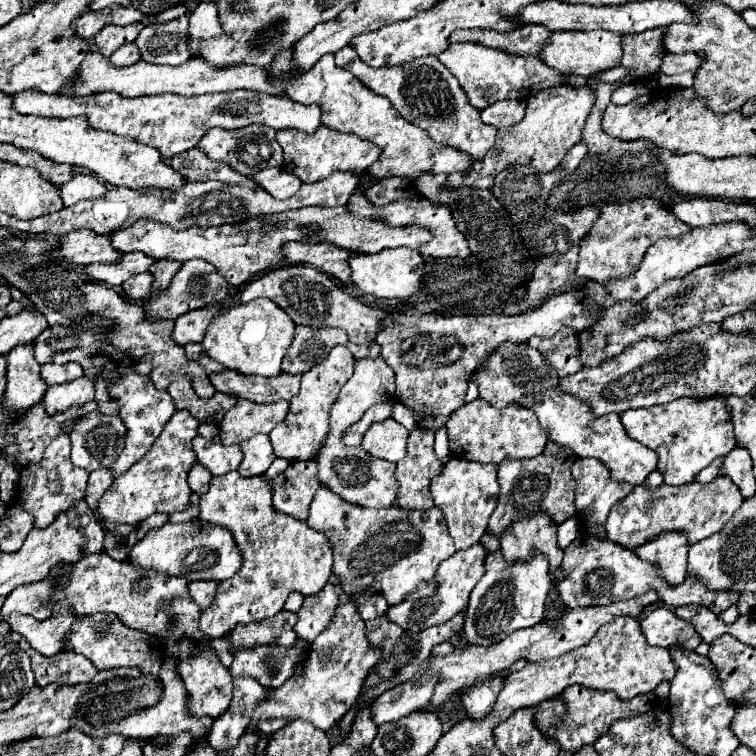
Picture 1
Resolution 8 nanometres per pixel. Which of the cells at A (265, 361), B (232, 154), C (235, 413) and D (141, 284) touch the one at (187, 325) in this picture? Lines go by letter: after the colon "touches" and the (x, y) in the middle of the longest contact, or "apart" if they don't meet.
A: touches (210, 323)
B: apart
C: apart
D: apart

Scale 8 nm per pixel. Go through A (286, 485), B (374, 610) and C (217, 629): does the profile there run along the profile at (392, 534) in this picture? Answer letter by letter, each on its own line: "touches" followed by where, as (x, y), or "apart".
A: touches (311, 502)
B: touches (374, 594)
C: touches (327, 541)

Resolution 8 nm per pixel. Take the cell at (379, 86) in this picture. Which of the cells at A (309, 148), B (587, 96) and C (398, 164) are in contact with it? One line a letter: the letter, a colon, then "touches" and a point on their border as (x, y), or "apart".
A: apart
B: touches (488, 151)
C: touches (396, 109)

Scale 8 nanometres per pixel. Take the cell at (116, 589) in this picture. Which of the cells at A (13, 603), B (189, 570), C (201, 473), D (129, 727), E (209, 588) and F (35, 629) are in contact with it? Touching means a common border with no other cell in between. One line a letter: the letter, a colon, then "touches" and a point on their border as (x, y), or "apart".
A: touches (51, 601)
B: touches (158, 571)
C: apart
D: touches (185, 690)
E: touches (192, 599)
F: touches (68, 609)

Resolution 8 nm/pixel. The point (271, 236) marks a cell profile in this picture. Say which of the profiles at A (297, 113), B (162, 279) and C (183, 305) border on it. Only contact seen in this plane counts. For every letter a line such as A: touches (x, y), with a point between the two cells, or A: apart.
A: apart
B: touches (168, 258)
C: touches (213, 265)

